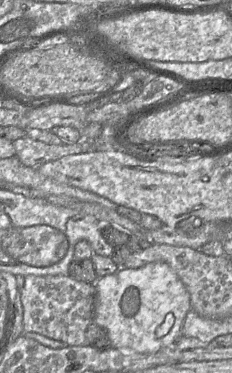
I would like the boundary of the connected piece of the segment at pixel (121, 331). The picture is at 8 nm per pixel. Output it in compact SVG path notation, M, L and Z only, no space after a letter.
M153 262L137 269L119 268L114 274L99 277L95 283L93 322L104 329L110 346L152 354L174 343L180 336L184 319L191 309L190 295L176 272L166 263Z

